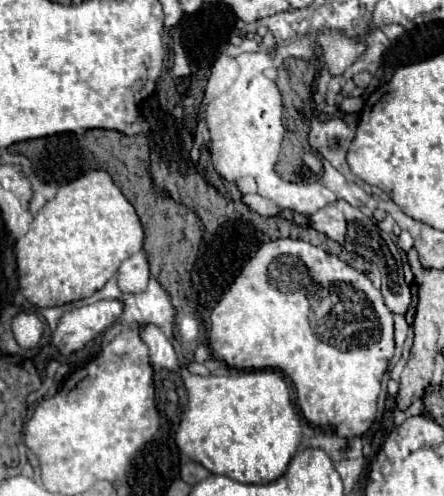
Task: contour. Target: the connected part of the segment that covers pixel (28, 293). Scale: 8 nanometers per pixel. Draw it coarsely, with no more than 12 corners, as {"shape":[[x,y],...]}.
{"shape":[[103,170],[62,184],[17,240],[21,294],[63,306],[143,248]]}

